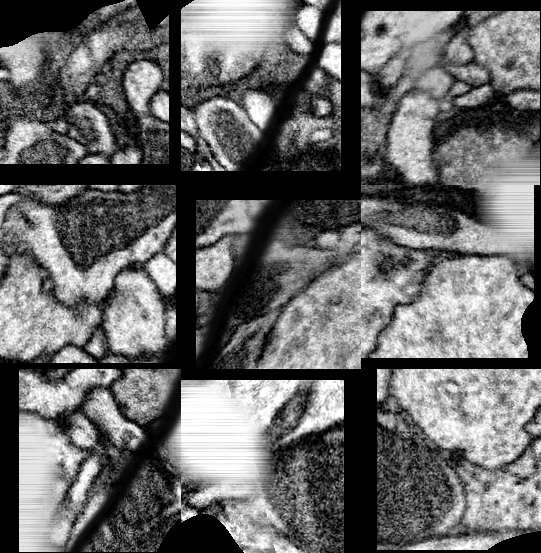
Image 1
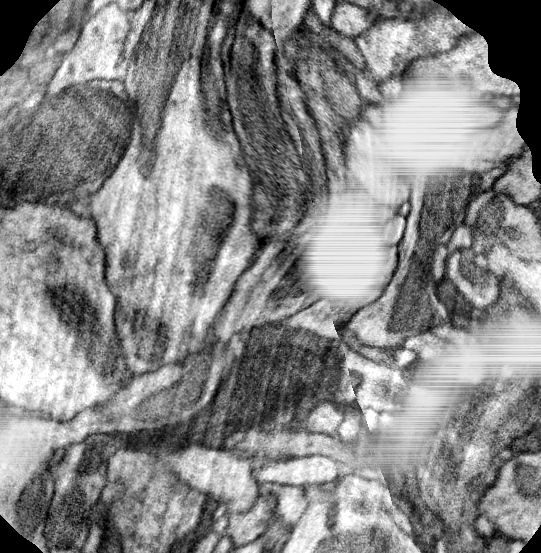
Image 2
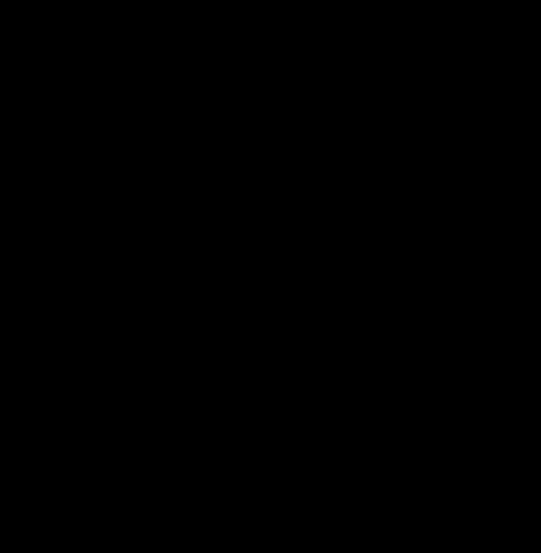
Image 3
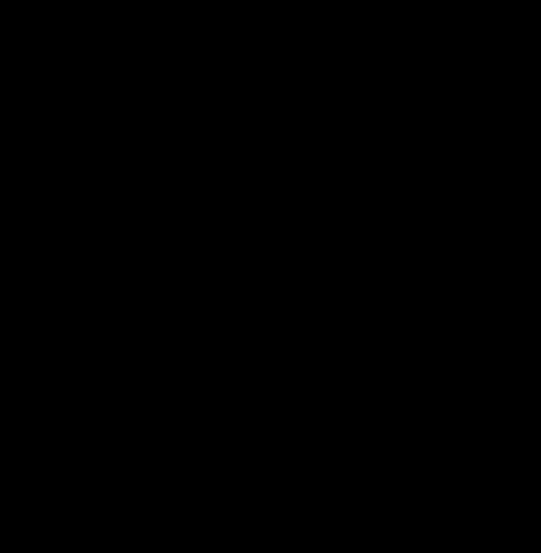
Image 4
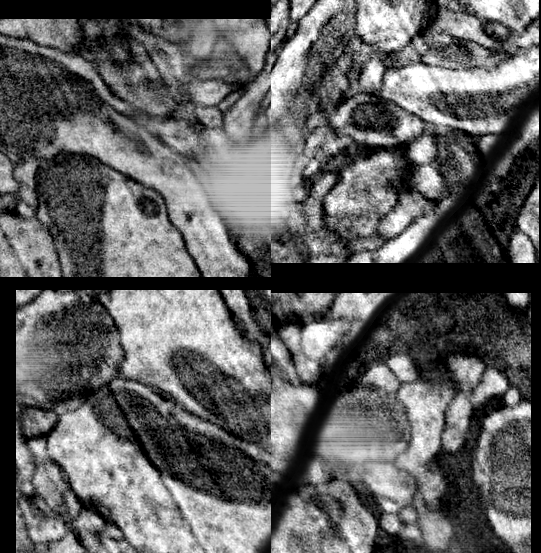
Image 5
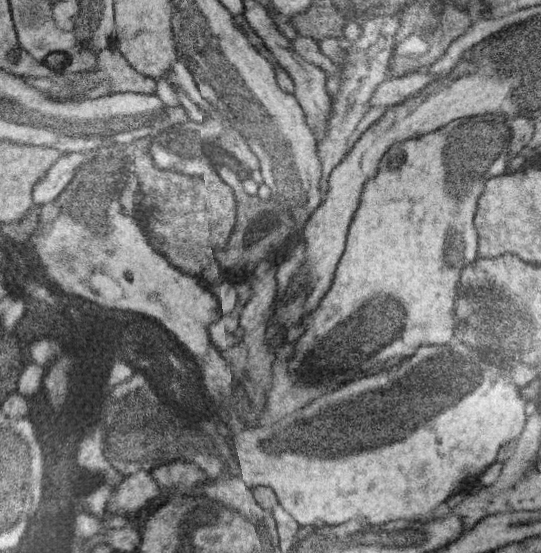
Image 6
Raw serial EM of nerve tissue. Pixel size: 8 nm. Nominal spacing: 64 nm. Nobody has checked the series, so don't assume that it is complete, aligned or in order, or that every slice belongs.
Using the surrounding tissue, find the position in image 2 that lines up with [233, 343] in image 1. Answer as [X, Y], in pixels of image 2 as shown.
[243, 168]

